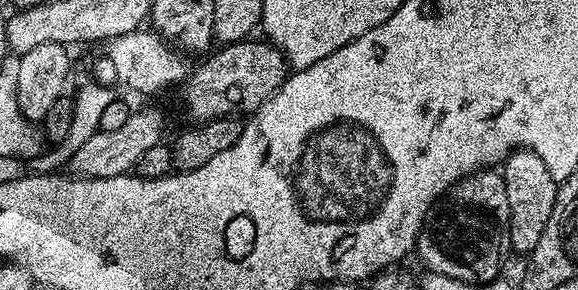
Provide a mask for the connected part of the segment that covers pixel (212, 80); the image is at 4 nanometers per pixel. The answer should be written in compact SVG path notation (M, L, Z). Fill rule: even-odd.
M248 38L239 40L236 44L216 47L207 58L204 64L199 64L196 68L194 65L181 84L183 104L195 122L216 120L222 116L244 114L243 112L254 114L283 85L289 75L289 65L283 53L263 38L259 38L259 41Z

